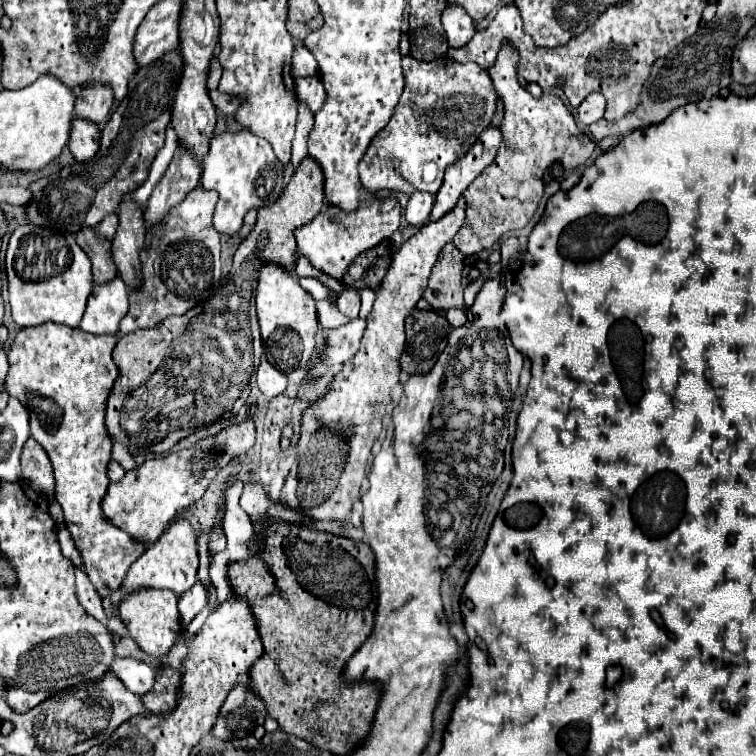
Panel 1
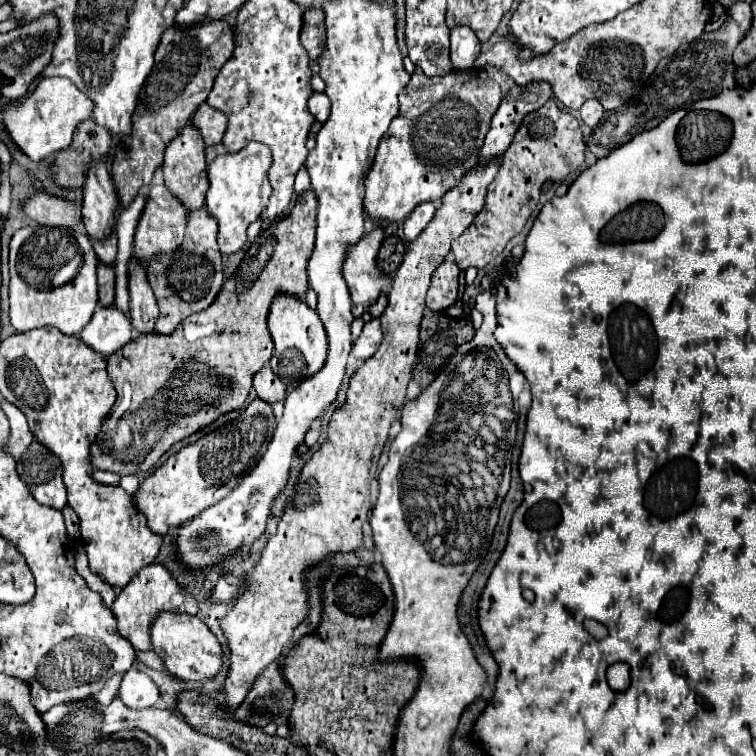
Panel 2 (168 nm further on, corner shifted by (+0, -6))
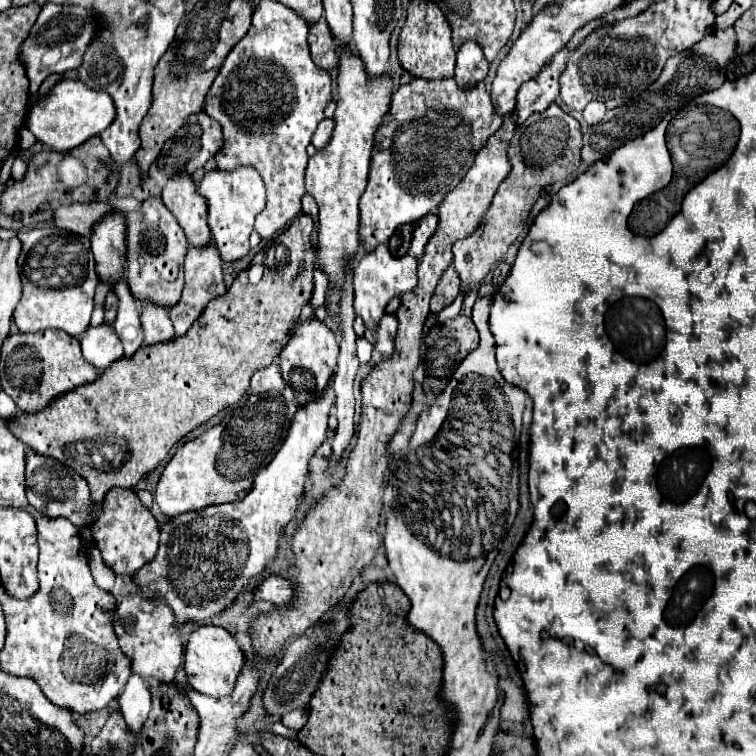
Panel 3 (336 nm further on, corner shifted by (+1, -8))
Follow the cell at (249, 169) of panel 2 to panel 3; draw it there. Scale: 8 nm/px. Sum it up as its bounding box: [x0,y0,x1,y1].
[197,167,265,263]

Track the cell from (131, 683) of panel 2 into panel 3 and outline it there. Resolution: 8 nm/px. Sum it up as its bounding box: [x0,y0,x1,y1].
[119,675,151,739]

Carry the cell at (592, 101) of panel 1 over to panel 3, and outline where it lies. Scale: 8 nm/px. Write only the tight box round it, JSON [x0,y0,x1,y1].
[583,101,607,125]

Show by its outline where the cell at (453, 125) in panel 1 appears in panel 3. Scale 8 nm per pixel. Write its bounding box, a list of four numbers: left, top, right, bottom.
[359,79,503,253]

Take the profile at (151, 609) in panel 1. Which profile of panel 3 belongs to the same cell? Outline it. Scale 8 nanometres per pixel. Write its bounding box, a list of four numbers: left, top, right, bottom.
[185,625,245,699]

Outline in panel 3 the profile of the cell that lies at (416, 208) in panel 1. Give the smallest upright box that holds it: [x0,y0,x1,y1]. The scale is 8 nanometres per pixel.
[411,213,437,257]

